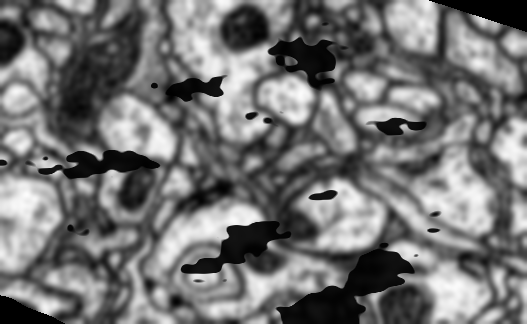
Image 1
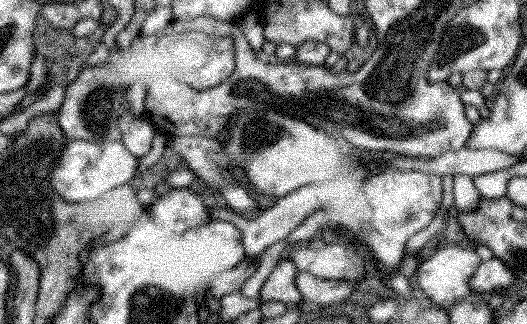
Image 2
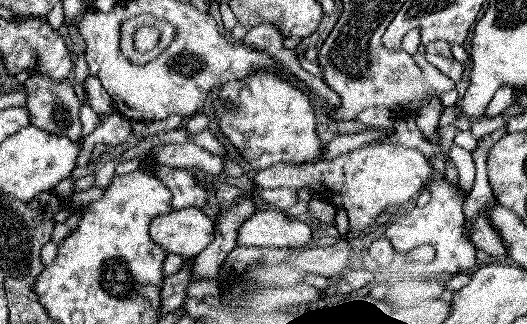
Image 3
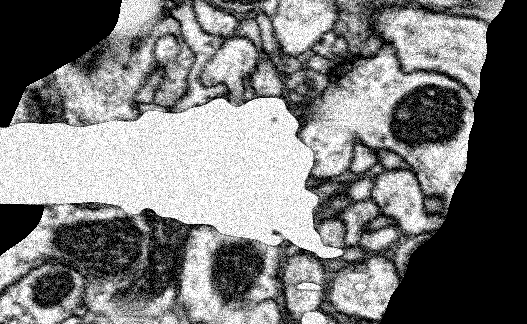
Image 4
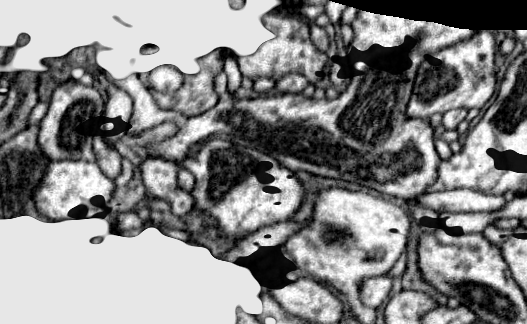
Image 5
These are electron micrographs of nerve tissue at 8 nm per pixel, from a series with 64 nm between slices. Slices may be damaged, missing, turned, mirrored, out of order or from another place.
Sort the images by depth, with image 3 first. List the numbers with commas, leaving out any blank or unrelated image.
3, 1, 2, 5, 4

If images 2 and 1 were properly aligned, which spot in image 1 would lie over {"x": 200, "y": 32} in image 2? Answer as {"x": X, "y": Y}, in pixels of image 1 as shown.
{"x": 209, "y": 301}

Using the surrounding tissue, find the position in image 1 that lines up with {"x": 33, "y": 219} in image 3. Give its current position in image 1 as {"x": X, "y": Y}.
{"x": 141, "y": 68}

